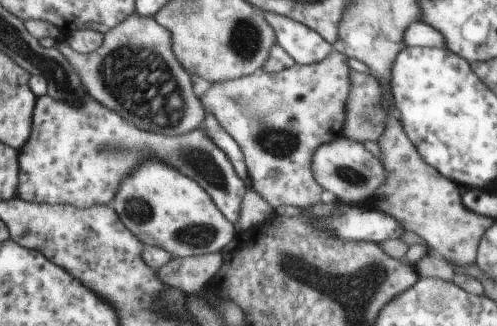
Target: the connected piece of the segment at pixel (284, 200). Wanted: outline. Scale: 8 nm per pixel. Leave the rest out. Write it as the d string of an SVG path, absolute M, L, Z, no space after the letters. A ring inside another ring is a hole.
M333 50L320 62L314 62L314 64L294 63L290 68L276 73L258 70L256 73L235 80L210 83L210 88L202 96L198 96L204 112L214 117L218 125L242 151L251 190L273 210L278 206L307 208L320 203L323 188L315 178L312 178L312 152L320 144L342 137L350 69L347 56Z

